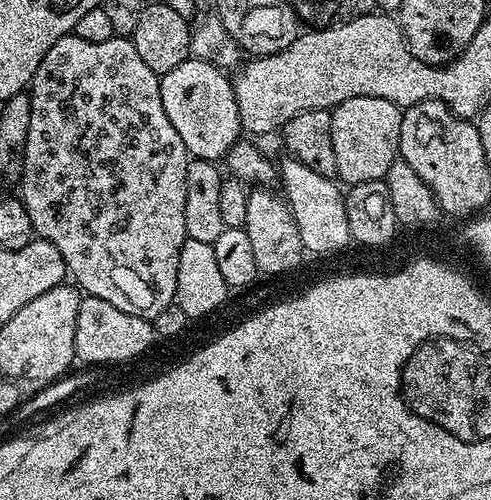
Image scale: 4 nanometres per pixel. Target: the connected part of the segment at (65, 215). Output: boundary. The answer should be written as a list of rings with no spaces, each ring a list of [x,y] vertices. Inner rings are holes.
[[[71,35],[52,43],[48,55],[44,55],[44,59],[40,59],[40,67],[36,67],[36,75],[30,80],[28,92],[31,115],[28,119],[28,139],[24,143],[20,200],[28,211],[28,219],[32,219],[35,234],[60,251],[73,284],[83,294],[104,299],[104,303],[112,303],[112,307],[128,311],[128,315],[147,319],[160,315],[164,307],[175,304],[176,267],[180,267],[180,247],[184,247],[187,238],[184,227],[184,179],[188,154],[184,139],[176,135],[176,127],[172,127],[168,115],[164,115],[159,74],[154,73],[144,59],[140,59],[133,40],[116,35],[104,43],[88,43],[88,39]]]

